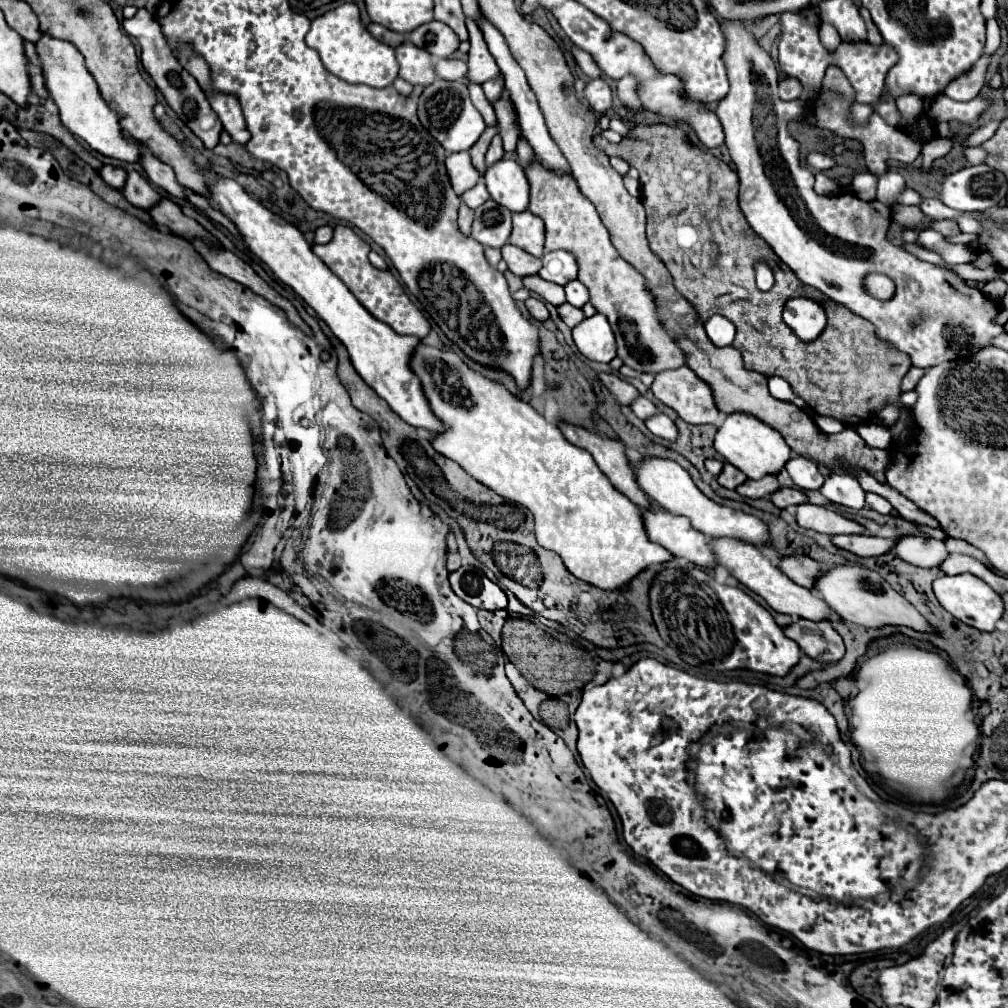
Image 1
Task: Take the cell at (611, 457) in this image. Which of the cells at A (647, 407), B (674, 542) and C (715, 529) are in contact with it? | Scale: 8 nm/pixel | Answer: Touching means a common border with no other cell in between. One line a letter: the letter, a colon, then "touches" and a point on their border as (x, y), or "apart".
A: apart
B: touches (647, 510)
C: touches (639, 485)

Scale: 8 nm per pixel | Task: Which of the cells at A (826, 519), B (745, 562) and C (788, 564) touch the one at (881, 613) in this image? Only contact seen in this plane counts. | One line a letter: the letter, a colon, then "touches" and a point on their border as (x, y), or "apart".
A: apart
B: touches (828, 604)
C: touches (818, 577)

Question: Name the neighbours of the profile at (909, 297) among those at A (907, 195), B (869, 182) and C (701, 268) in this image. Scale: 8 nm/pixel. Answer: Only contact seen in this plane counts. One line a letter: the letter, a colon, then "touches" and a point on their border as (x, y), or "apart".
A: touches (906, 205)
B: touches (860, 198)
C: touches (829, 297)

